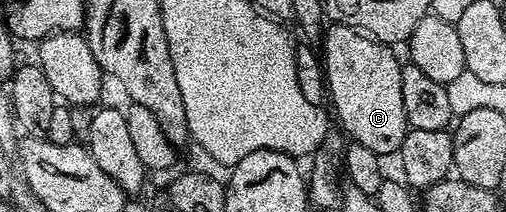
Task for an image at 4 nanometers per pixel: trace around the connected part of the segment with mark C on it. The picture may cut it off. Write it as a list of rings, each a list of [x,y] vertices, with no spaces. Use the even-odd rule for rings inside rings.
[[[344,23],[326,28],[321,58],[329,92],[339,123],[356,143],[366,145],[381,157],[394,156],[409,130],[401,101],[401,59],[386,43]],[[327,35],[327,36],[326,36]]]

